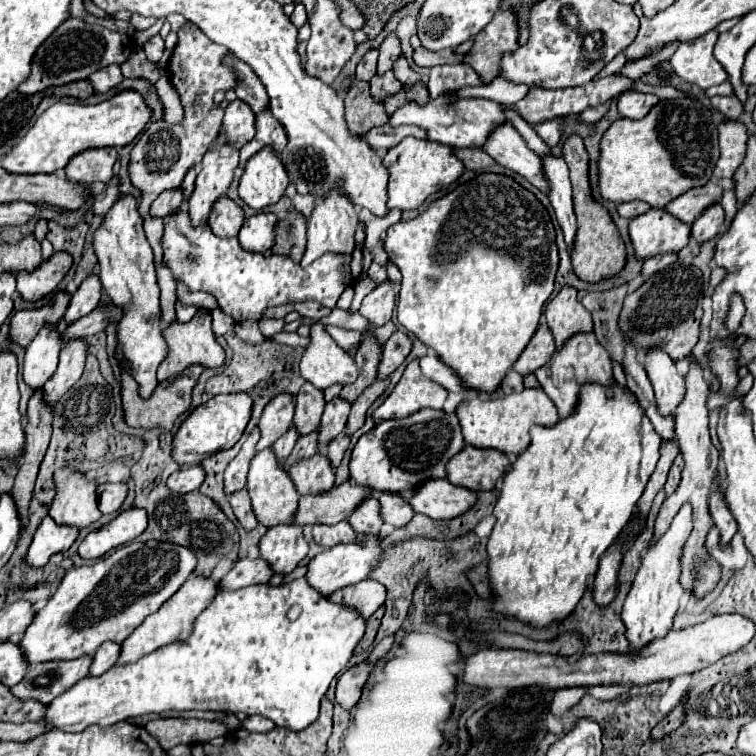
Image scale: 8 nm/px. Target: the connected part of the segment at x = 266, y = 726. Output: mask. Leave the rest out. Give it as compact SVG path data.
M250 715L242 721L242 725L248 729L248 731L254 731L254 733L266 733L270 729L274 729L274 723L270 723L270 719L262 717L262 715Z

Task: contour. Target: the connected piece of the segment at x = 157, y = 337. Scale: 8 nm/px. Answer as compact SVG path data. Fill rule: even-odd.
M132 195L116 201L104 217L100 229L94 233L94 249L98 255L100 283L108 293L112 305L122 309L122 319L116 331L114 357L120 367L126 367L138 383L138 395L148 399L156 389L156 369L168 355L168 345L160 327L160 287L156 283L154 257L142 229L138 203Z

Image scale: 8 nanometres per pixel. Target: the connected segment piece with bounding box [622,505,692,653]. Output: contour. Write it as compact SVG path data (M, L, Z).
M686 505L682 507L682 511L678 511L666 535L662 535L662 539L654 547L642 551L642 565L638 569L638 575L632 583L632 589L622 609L622 623L626 627L626 639L630 643L632 653L640 653L650 641L664 637L672 629L674 615L678 611L682 597L682 587L678 583L680 555L682 555L682 545L690 535L690 527L692 527L692 507Z

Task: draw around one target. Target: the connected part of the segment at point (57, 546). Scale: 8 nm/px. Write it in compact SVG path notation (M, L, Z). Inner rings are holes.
M44 517L28 549L26 563L32 567L44 567L54 553L68 551L70 545L76 541L76 537L78 537L76 527L58 525L54 523L52 517Z

